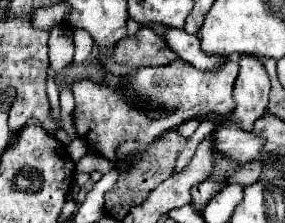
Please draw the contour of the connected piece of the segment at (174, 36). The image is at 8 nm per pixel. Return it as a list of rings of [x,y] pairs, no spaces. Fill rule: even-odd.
[[[166,28],[162,38],[178,54],[178,58],[186,60],[198,70],[216,70],[226,62],[226,58],[220,58],[220,56],[206,56],[200,50],[198,36],[188,34],[184,28]]]

